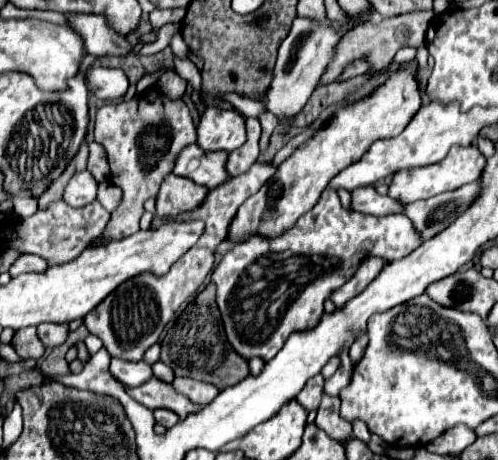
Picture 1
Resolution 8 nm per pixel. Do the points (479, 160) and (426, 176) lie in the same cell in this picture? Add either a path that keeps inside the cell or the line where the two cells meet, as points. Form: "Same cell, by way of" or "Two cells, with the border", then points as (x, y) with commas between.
Same cell, by way of (476, 167)

